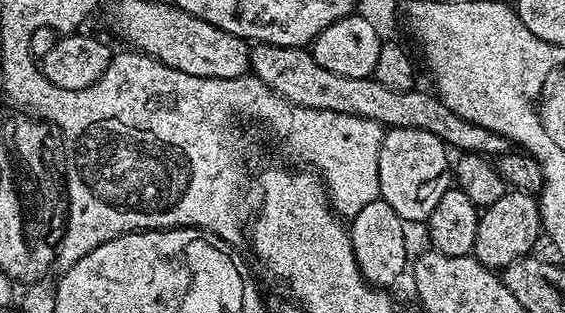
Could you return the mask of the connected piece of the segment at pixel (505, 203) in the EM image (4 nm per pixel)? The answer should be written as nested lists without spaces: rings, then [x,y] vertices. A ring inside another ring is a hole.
[[[508,190],[504,198],[499,198],[492,202],[492,206],[481,209],[472,255],[485,268],[501,270],[520,257],[531,255],[535,251],[534,243],[542,235],[542,219],[537,199],[529,192]]]

